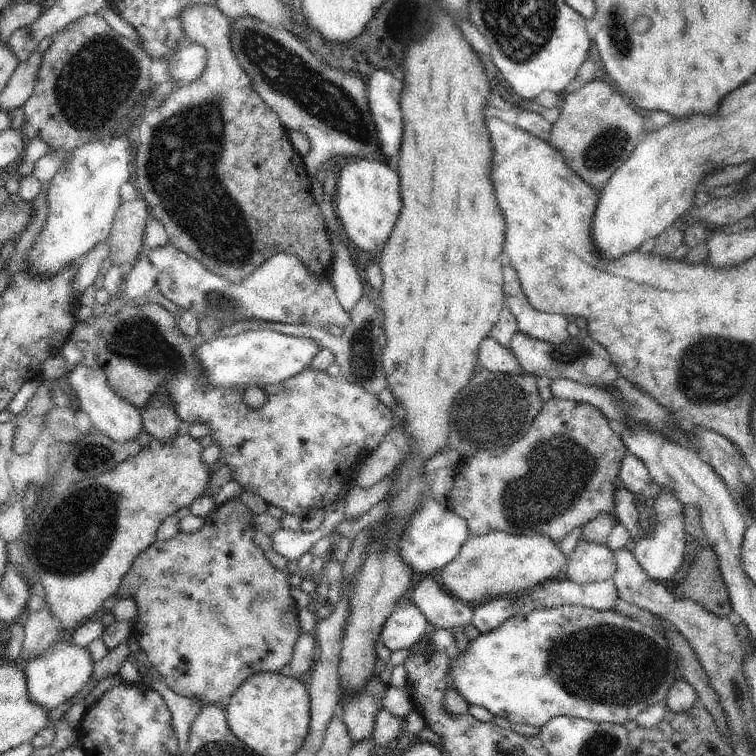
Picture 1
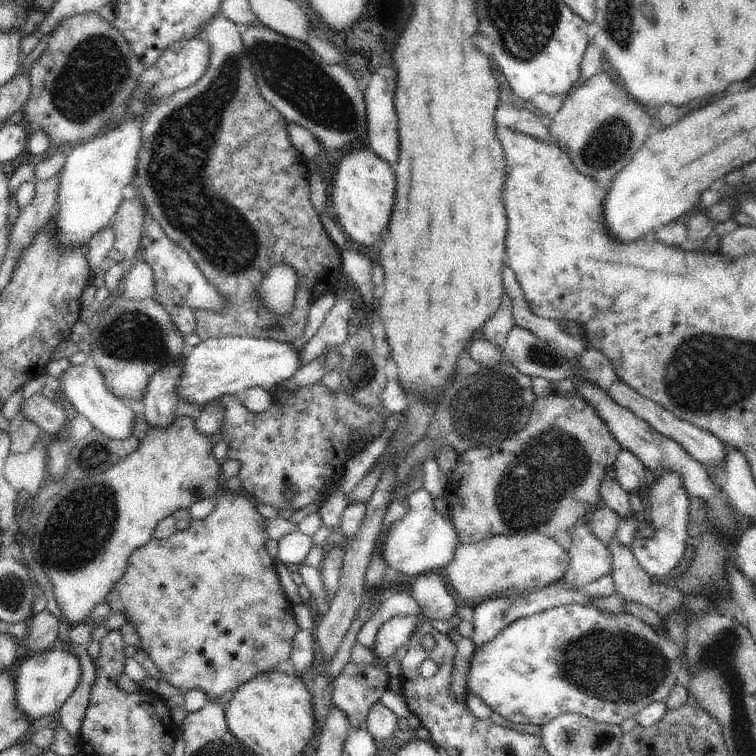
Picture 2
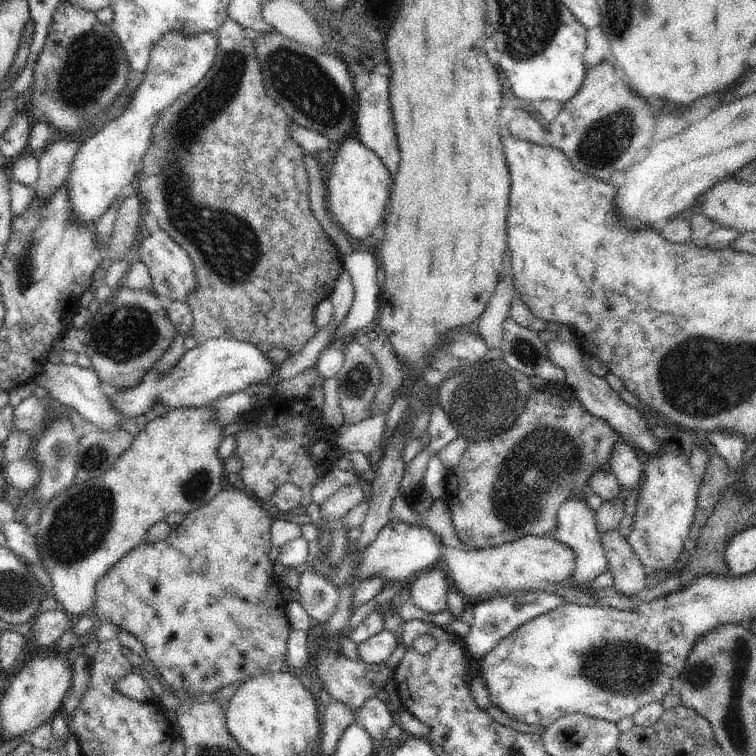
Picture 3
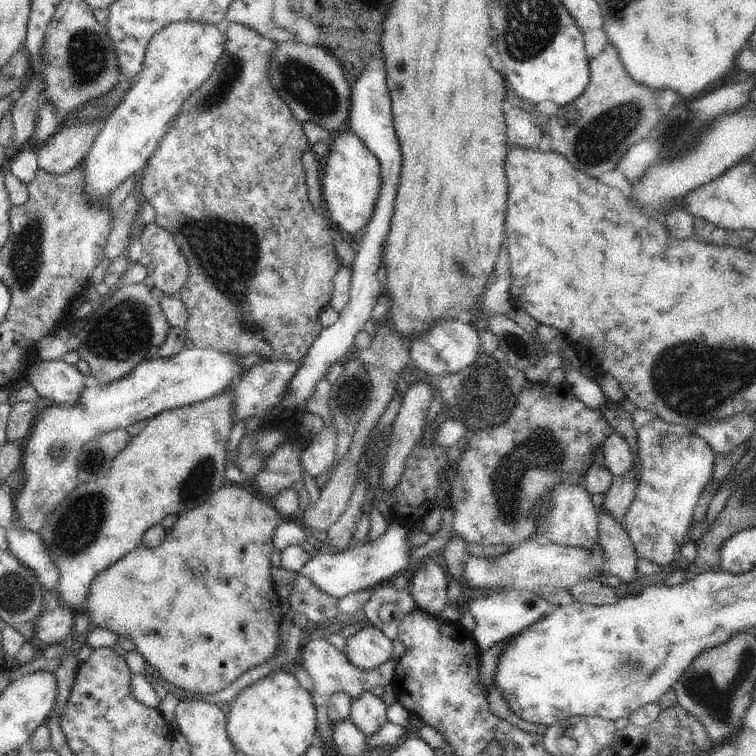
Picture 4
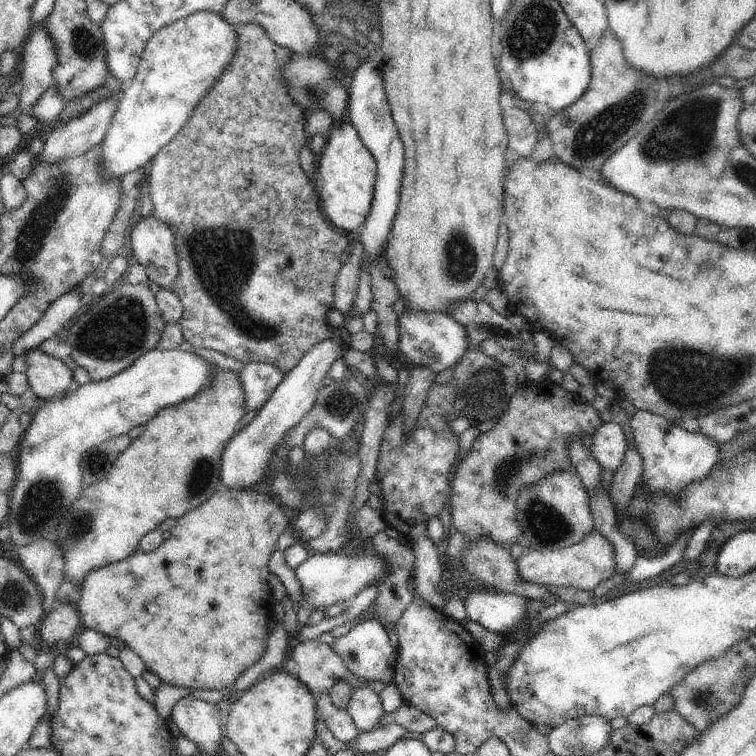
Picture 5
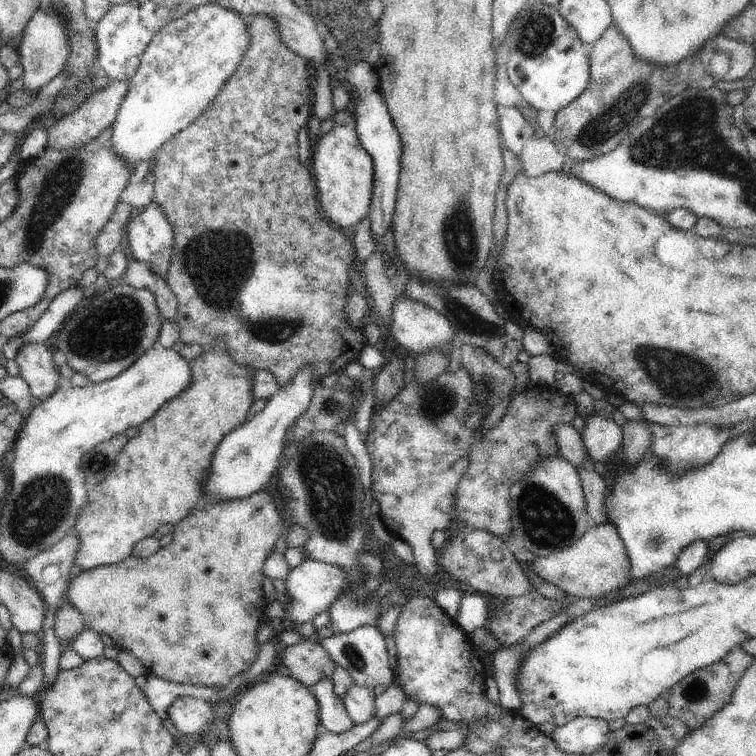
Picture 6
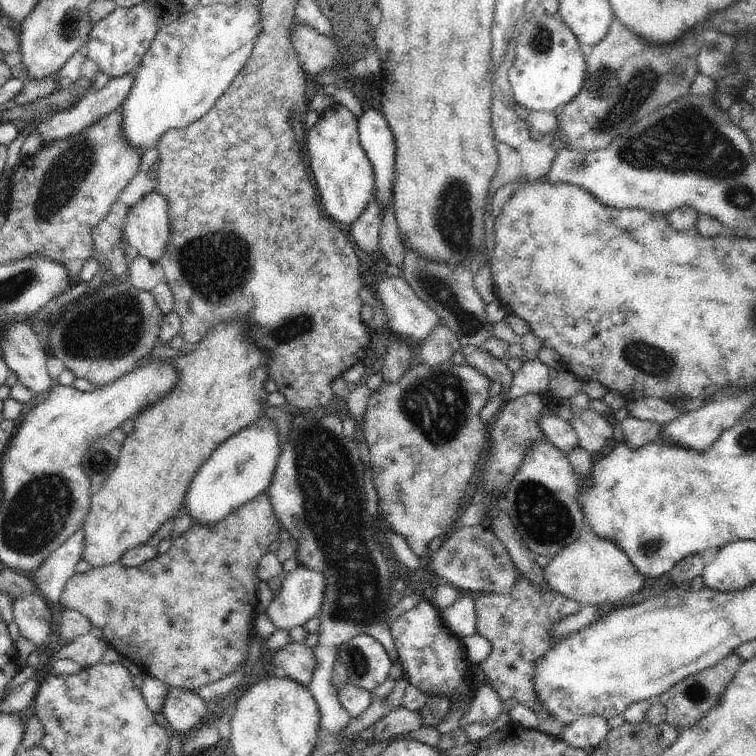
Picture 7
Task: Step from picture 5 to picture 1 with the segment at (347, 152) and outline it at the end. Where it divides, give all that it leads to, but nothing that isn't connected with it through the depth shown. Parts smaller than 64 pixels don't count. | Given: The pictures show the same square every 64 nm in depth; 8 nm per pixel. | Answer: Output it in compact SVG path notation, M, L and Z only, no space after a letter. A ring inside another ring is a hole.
M356 158L344 160L339 167L337 190L333 199L335 214L342 221L342 226L350 240L362 248L378 252L384 247L396 224L396 218L402 210L402 196L400 196L400 178L398 174L386 166L384 162L370 158Z

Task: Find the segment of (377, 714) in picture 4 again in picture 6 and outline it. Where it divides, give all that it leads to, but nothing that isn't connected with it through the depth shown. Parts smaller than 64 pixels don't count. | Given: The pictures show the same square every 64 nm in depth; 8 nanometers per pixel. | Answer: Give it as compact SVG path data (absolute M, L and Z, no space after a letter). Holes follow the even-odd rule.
M354 684L342 698L347 713L356 725L371 721L376 716L376 694L374 689Z

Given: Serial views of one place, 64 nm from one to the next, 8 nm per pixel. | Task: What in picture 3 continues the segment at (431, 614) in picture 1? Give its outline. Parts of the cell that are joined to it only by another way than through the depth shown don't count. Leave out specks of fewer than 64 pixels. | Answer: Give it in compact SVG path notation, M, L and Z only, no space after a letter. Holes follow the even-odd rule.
M432 566L412 578L408 596L420 608L429 614L440 614L448 608L448 576Z

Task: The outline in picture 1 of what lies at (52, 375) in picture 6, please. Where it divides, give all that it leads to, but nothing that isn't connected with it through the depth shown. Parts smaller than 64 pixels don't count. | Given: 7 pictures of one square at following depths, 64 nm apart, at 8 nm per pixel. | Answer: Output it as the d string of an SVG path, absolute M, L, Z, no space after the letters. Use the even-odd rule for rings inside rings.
M82 362L68 370L61 384L68 395L76 397L79 410L90 416L96 430L100 433L109 436L114 441L128 442L128 440L136 440L136 436L142 432L141 411L110 390L106 375L102 370L94 369Z

